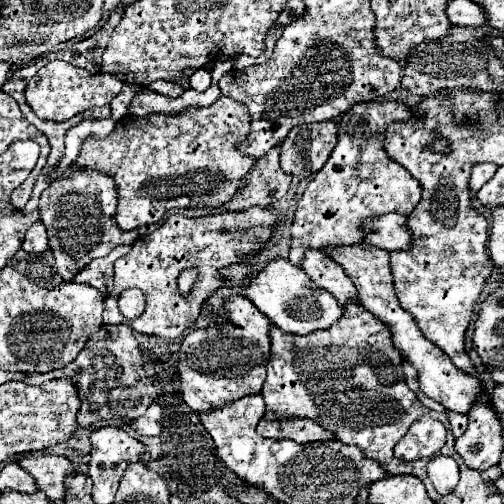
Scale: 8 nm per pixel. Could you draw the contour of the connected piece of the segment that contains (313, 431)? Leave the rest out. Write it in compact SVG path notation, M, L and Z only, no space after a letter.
M260 420L258 422L258 434L264 438L274 438L274 440L294 440L298 444L308 444L316 440L332 440L334 436L326 432L322 426L318 426L312 420L282 420L282 422L270 422L270 420Z

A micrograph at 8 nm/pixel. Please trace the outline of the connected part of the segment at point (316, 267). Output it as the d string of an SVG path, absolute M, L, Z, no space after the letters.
M310 250L308 254L304 254L302 270L308 274L308 278L312 282L316 282L318 286L322 286L330 294L334 294L334 298L340 304L346 304L348 300L354 300L358 296L352 280L324 252Z

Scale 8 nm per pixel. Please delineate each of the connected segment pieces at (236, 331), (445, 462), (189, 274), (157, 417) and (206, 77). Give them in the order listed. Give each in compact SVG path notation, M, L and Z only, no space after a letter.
M226 296L224 298L224 310L228 320L224 324L212 324L206 328L196 328L188 332L180 344L180 360L178 360L178 378L182 388L182 400L194 410L194 412L206 412L214 410L218 406L224 406L228 402L240 400L248 394L258 394L264 380L266 380L266 360L270 356L270 320L260 316L258 308L250 304L244 296Z
M434 456L428 462L428 478L440 494L448 494L458 484L458 464L450 456Z
M186 270L186 272L180 274L180 278L178 278L178 288L180 288L180 292L182 292L184 296L190 292L194 280L196 280L196 272L194 272L194 270Z
M150 404L148 410L140 418L132 420L130 428L134 428L134 432L138 432L142 436L160 436L162 418L164 418L162 416L162 408L158 404Z
M198 68L190 77L190 88L204 92L210 86L210 72L206 68Z

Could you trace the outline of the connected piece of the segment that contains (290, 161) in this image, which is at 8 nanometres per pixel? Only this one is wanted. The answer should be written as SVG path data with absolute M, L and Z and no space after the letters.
M334 120L292 128L280 146L282 170L298 178L310 178L324 166L336 142L338 128Z

